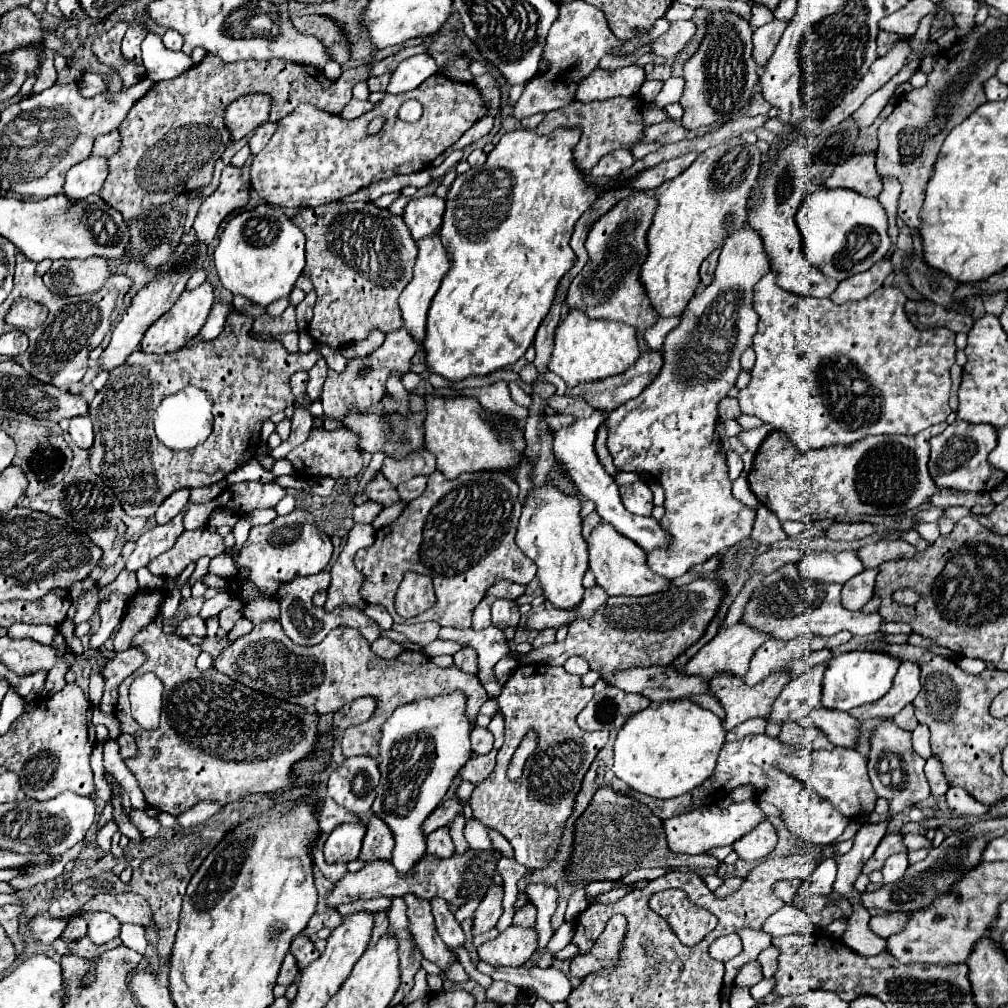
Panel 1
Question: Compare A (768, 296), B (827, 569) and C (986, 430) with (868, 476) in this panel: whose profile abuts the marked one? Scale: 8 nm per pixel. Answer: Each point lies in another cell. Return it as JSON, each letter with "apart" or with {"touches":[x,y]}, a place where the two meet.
{"A":{"touches":[854,441]},"B":"apart","C":{"touches":[928,458]}}

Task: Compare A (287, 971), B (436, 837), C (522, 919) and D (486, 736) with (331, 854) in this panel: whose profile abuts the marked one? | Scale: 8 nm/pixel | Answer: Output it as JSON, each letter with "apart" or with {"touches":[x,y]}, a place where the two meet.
{"A":"apart","B":"apart","C":"apart","D":"apart"}

